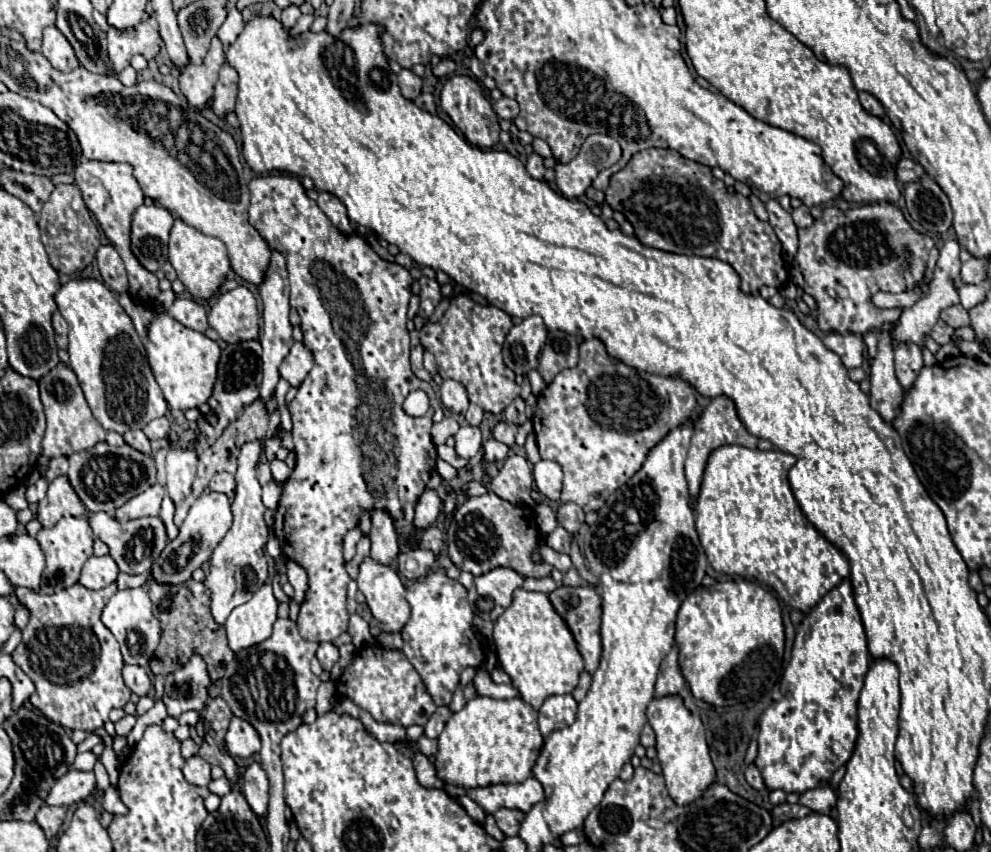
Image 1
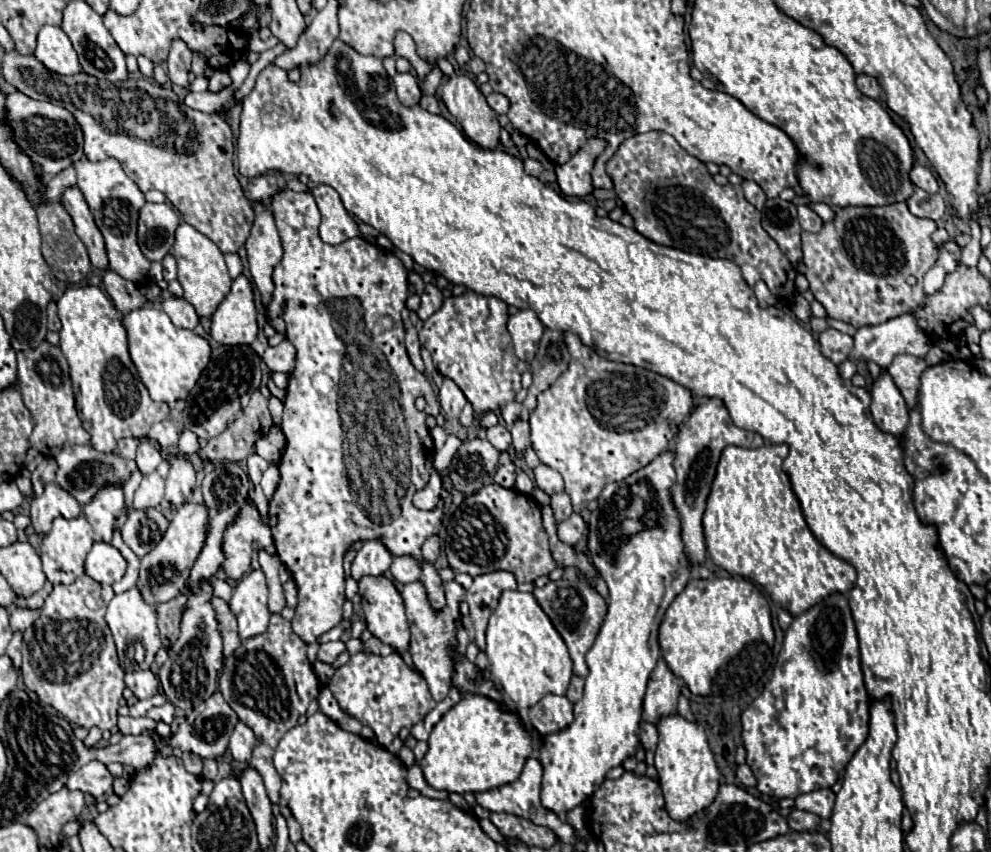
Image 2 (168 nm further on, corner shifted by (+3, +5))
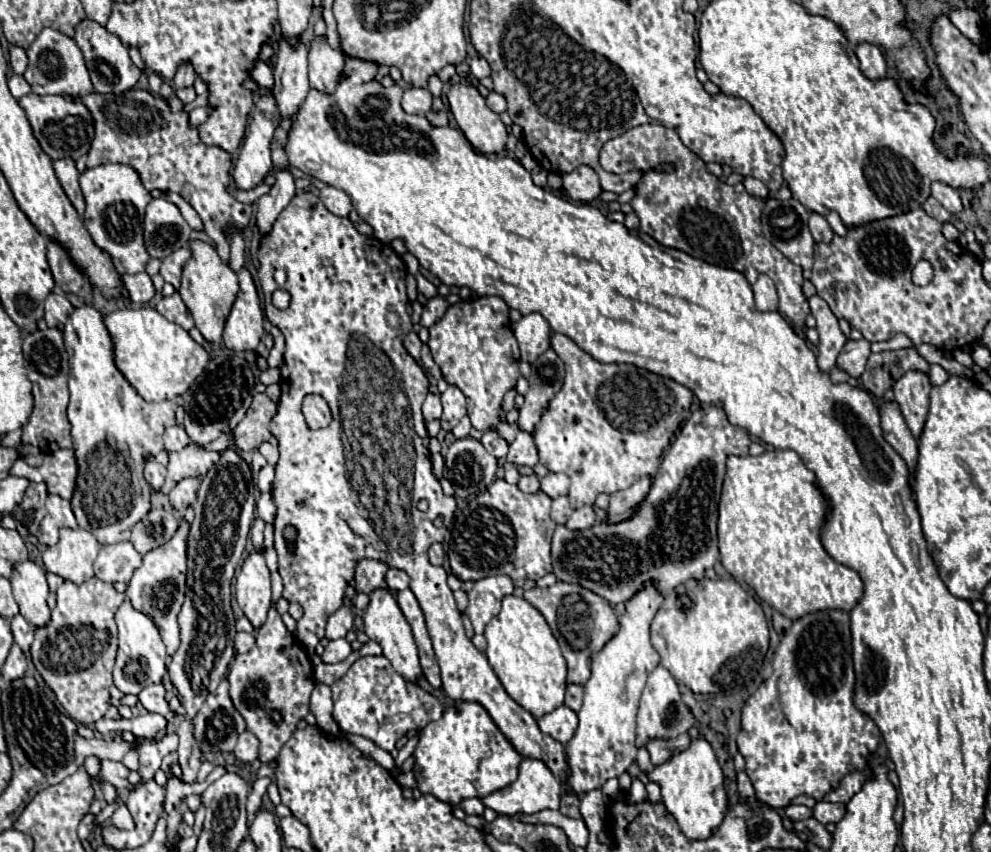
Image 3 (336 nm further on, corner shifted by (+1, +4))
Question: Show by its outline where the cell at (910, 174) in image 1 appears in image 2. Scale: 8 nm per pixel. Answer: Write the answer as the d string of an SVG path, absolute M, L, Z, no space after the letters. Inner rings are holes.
M915 166L915 168L911 170L911 182L913 182L915 186L923 188L923 190L929 192L929 194L937 194L937 192L939 192L939 182L937 182L935 174L933 174L929 168L925 168L925 166Z

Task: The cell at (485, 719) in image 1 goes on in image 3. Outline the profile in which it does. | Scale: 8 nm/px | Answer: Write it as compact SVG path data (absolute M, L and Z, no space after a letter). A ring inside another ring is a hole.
M461 701L445 709L439 721L421 729L415 755L415 777L421 793L429 793L445 803L459 803L469 797L483 799L517 779L521 755L507 741L483 705Z

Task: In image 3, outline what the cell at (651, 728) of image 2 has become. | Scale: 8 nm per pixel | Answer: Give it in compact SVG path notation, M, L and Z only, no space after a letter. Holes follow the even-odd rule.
M679 735L675 739L649 739L647 741L647 751L651 755L651 763L653 765L661 765L665 763L665 759L669 759L669 755L673 755L673 751L687 747L689 745L689 735Z

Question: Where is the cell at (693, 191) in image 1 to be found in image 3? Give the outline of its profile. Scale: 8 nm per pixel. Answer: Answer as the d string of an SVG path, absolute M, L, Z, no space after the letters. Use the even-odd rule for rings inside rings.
M647 123L641 127L629 129L621 137L605 143L599 159L601 159L601 167L609 173L625 173L625 171L641 171L643 173L639 183L635 185L635 199L631 199L631 207L633 207L635 215L639 217L640 231L651 235L657 243L661 243L665 247L685 251L707 263L727 267L727 269L731 267L737 271L757 271L757 273L769 275L779 293L779 313L785 315L787 319L791 319L797 327L805 329L805 317L809 315L809 305L807 305L805 295L801 293L801 285L803 285L801 267L793 265L779 249L773 247L771 241L767 241L763 237L759 219L761 219L761 211L763 211L765 203L761 199L751 197L741 183L727 185L727 183L719 181L715 175L711 175L707 171L705 163L681 143L679 135L673 129L667 129L663 125ZM661 163L669 163L669 165L673 165L673 169L657 171L655 167L659 167Z

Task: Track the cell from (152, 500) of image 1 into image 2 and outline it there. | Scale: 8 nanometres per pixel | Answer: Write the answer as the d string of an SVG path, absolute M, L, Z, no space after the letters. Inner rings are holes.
M163 460L158 468L149 474L143 476L137 492L135 492L135 500L133 500L133 508L135 510L145 510L151 506L157 506L164 498L165 480L170 469L167 460Z

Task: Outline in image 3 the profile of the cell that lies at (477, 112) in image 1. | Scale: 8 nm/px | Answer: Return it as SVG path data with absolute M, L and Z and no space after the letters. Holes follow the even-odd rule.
M451 85L449 107L469 143L481 153L503 153L507 129L499 115L489 111L485 99L473 85Z

